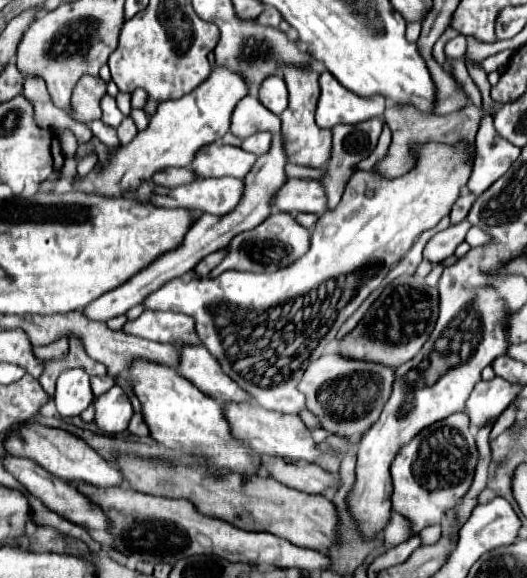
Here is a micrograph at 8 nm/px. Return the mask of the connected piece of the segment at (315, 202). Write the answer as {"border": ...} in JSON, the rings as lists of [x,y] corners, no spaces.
{"border":[[[289,178],[287,186],[275,194],[275,208],[287,214],[313,212],[323,214],[327,210],[325,190],[317,180],[307,178]]]}

